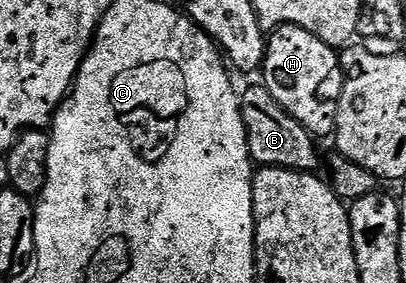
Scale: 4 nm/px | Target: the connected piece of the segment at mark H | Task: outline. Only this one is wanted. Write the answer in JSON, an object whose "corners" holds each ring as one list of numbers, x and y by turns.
{"corners":[[282,25,269,34,266,43,266,54,262,60,260,76,265,92,281,109,290,116,314,131,322,121,322,105,318,102,318,92,322,84,330,77,334,65,336,69,336,53,316,35,304,31,299,25]]}

